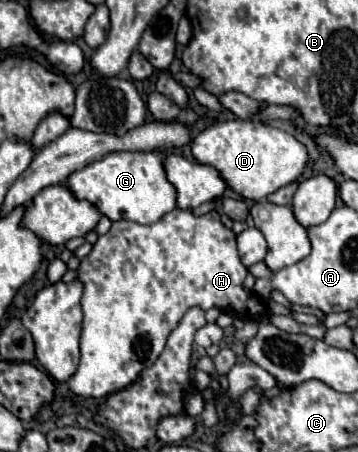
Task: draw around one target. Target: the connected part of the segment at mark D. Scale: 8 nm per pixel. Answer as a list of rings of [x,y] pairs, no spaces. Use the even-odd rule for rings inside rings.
[[[227,120],[207,126],[193,142],[193,156],[197,162],[217,166],[221,178],[241,198],[261,200],[281,186],[297,180],[307,164],[307,150],[291,134],[265,124],[261,120]]]

